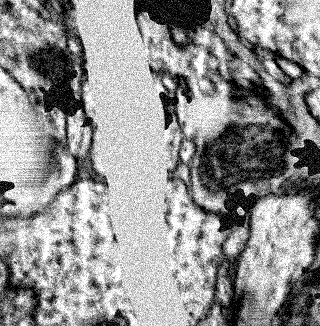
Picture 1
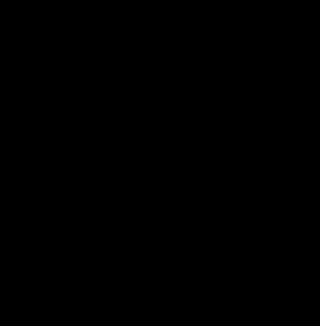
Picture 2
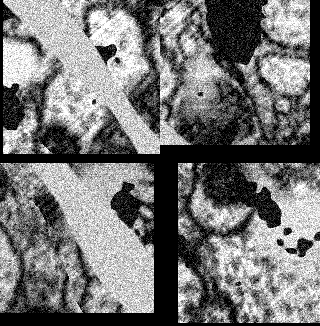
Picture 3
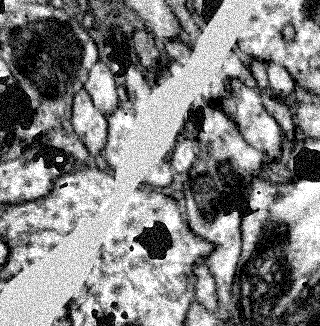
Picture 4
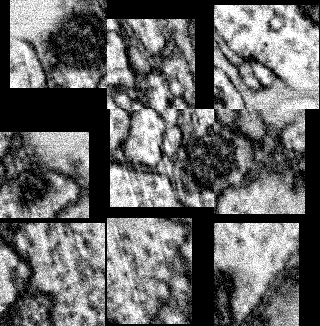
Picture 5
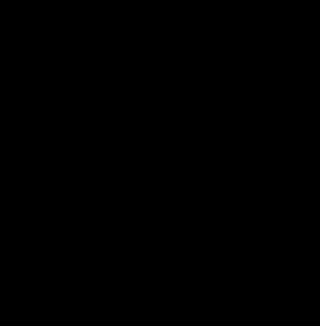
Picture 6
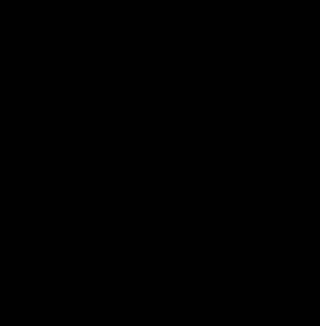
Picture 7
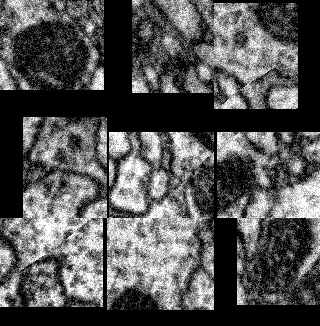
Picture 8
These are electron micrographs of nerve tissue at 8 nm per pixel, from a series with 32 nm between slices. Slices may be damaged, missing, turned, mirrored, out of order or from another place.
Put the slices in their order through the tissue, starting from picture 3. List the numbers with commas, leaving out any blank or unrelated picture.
3, 1, 5, 8, 4

